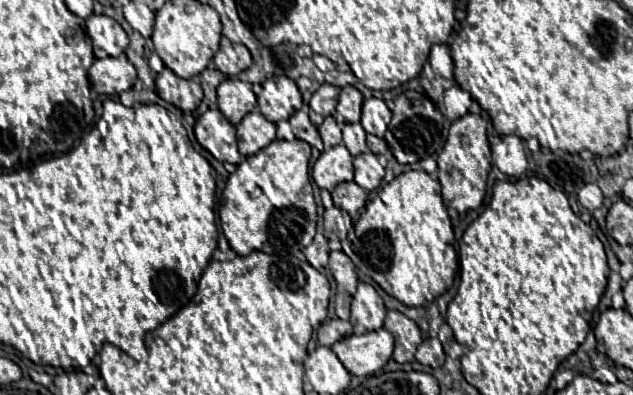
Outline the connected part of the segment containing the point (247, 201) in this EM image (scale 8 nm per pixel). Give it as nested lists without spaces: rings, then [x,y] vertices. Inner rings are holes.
[[[273,140],[267,148],[247,156],[229,176],[218,218],[229,246],[247,256],[253,250],[287,256],[311,244],[317,226],[317,206],[309,182],[311,146],[303,140]]]

